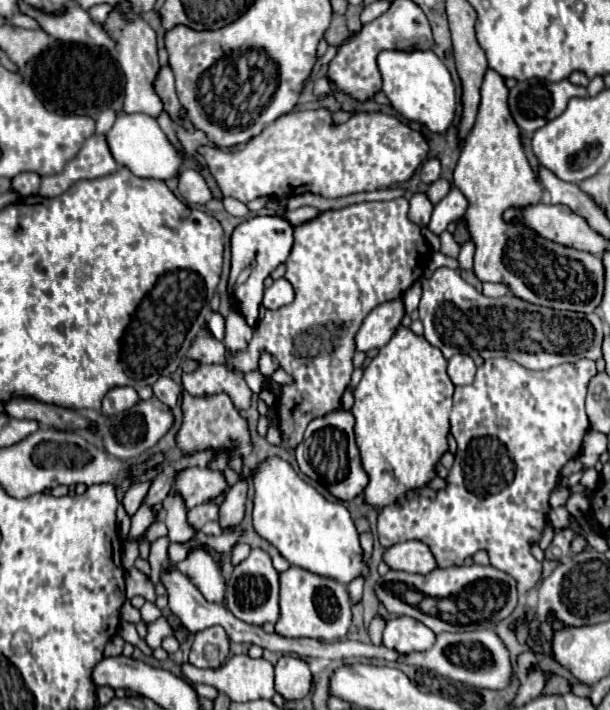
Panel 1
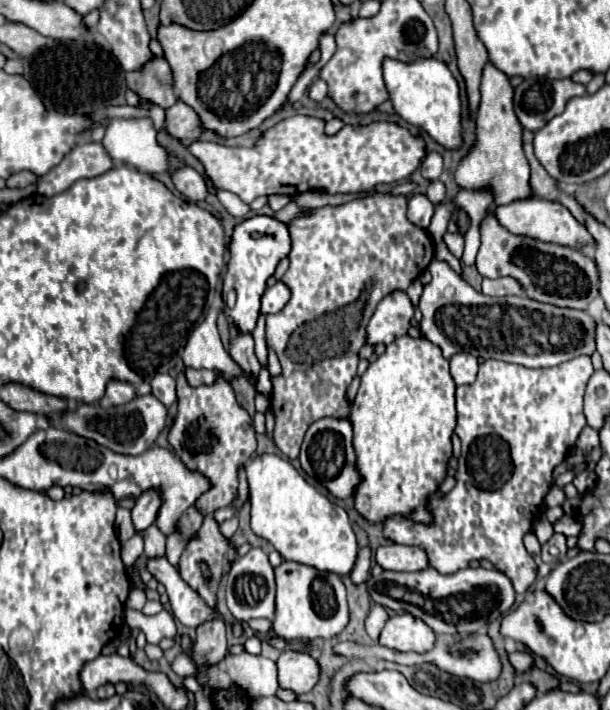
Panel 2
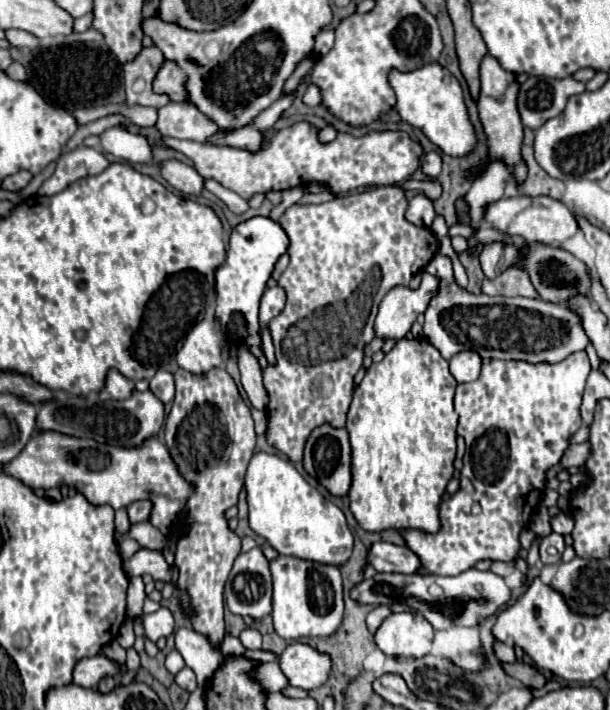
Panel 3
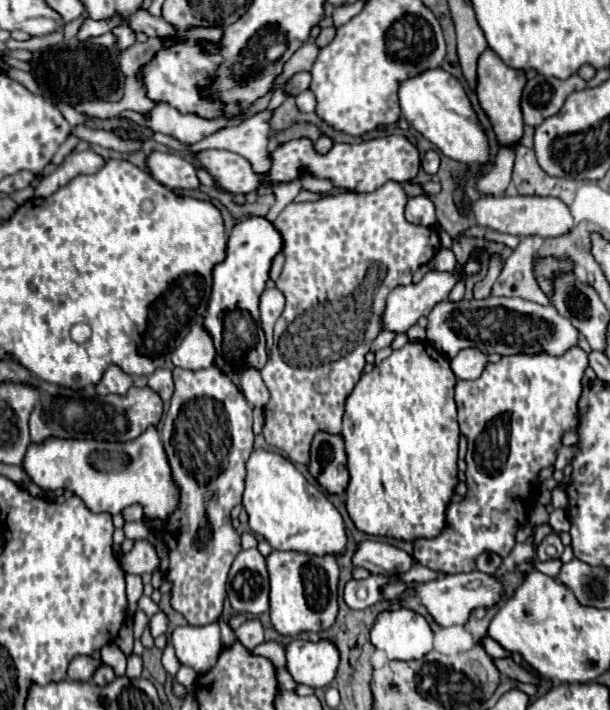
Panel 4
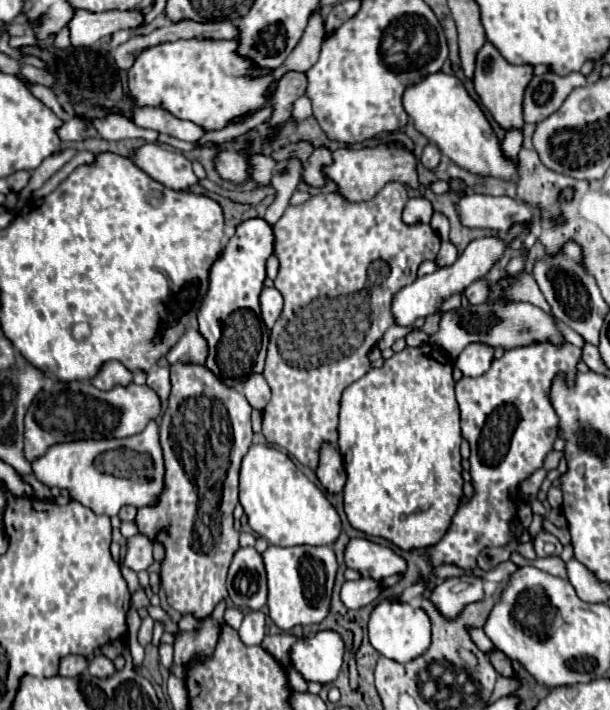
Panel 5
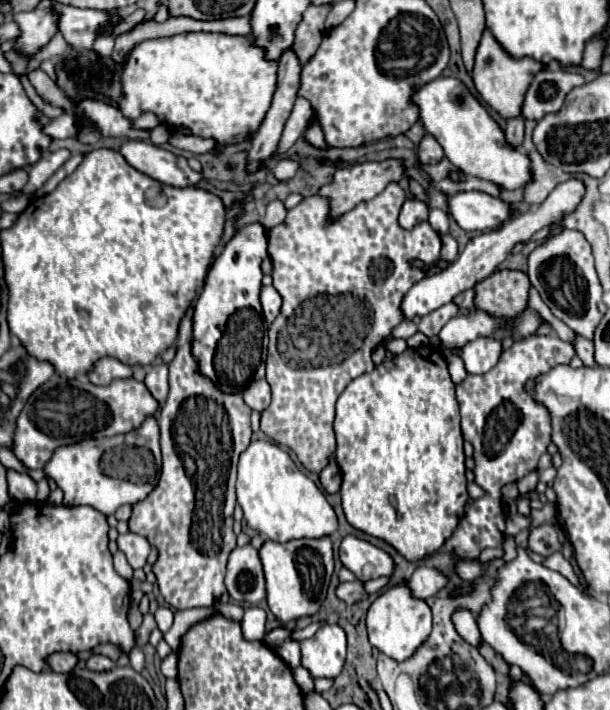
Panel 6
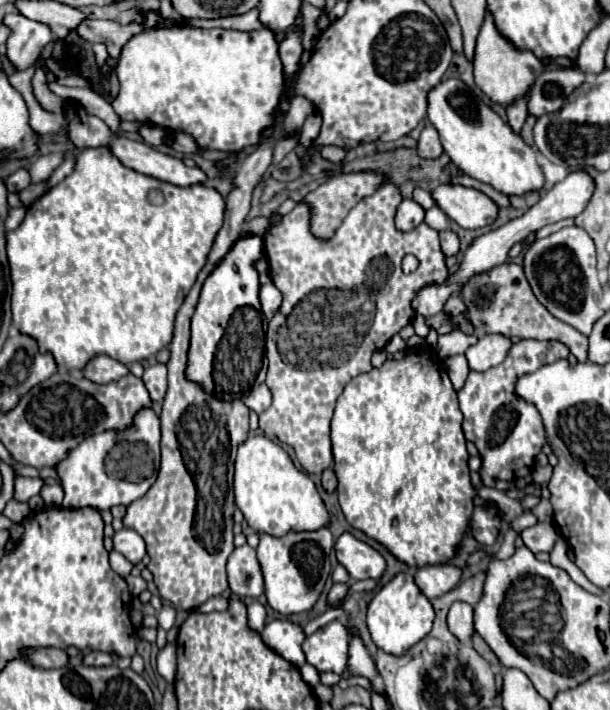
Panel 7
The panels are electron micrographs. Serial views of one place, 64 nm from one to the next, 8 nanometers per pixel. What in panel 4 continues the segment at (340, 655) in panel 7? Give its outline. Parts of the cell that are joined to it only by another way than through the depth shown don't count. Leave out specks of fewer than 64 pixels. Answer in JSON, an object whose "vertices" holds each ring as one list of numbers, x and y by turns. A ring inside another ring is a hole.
{"vertices":[[322,638,318,642,294,640,286,648,286,660,290,674,298,684,322,688,334,680,340,652,328,638]]}

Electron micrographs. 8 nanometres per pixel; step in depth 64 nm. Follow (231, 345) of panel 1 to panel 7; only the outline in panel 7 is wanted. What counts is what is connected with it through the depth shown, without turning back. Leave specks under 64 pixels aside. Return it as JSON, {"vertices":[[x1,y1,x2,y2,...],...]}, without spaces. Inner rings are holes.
{"vertices":[[260,384,256,388,252,388,252,392,244,398,244,404,254,410,256,414,264,412,268,406,270,406,270,390,266,384]]}

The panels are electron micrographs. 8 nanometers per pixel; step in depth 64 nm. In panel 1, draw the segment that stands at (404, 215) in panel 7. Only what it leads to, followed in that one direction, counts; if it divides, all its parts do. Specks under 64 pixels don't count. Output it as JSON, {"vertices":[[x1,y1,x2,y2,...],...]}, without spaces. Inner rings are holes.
{"vertices":[[414,194,410,198,410,210,408,210,408,218,418,224,420,228,426,228,432,216,432,202,428,200,426,194]]}

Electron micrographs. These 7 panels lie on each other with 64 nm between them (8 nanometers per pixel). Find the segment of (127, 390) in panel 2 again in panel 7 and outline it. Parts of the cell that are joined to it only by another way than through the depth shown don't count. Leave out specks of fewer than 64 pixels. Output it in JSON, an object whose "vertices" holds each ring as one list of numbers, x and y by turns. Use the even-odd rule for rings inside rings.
{"vertices":[[94,356,82,370,84,378,96,384,108,384,128,374,128,368,110,356]]}

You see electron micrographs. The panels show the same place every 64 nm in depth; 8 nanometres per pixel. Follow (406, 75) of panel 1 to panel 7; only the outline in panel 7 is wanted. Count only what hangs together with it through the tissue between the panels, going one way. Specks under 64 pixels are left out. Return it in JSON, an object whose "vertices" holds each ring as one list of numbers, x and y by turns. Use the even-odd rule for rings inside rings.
{"vertices":[[444,80,428,92,428,122,438,130,444,152,470,178,490,184,504,196,524,196,544,188,546,180,538,164,538,152,488,104,474,96,462,80]]}

